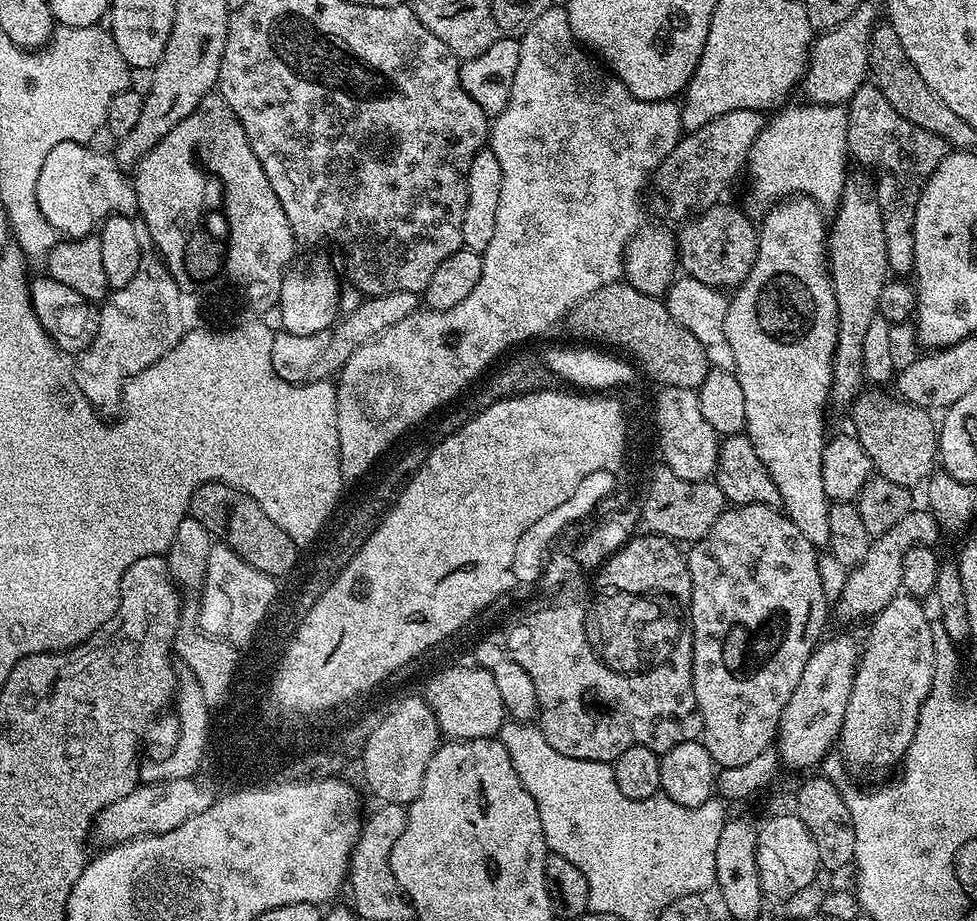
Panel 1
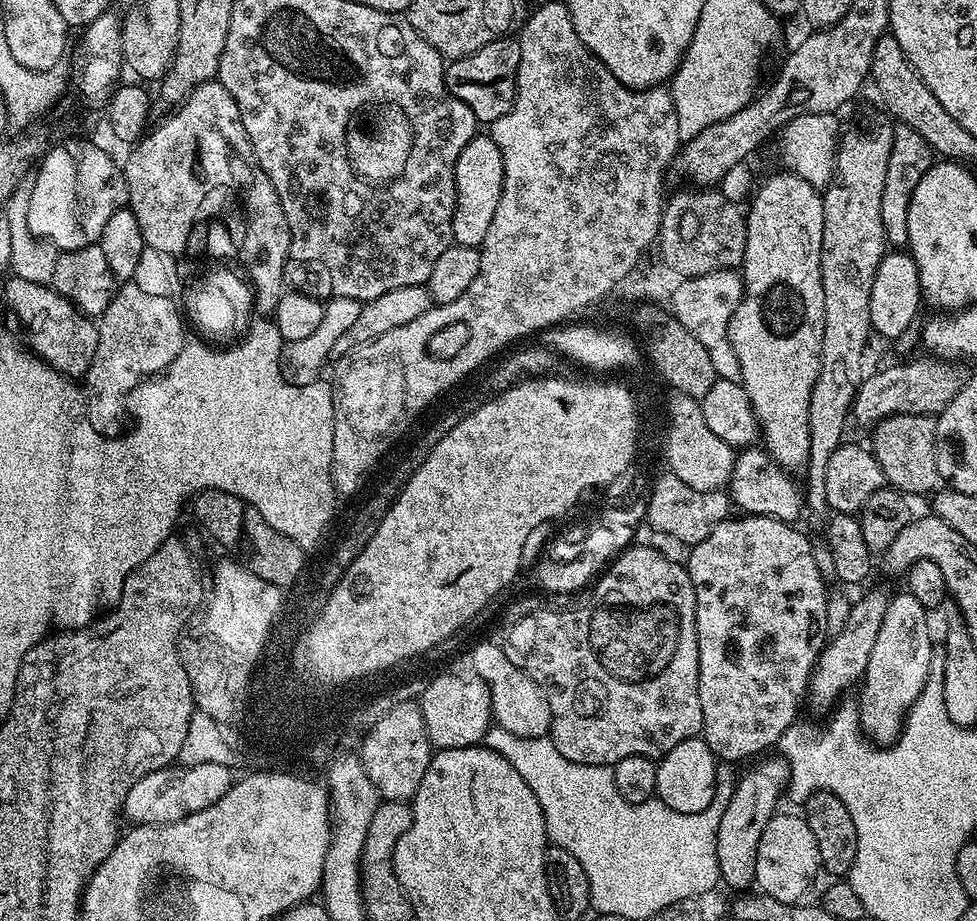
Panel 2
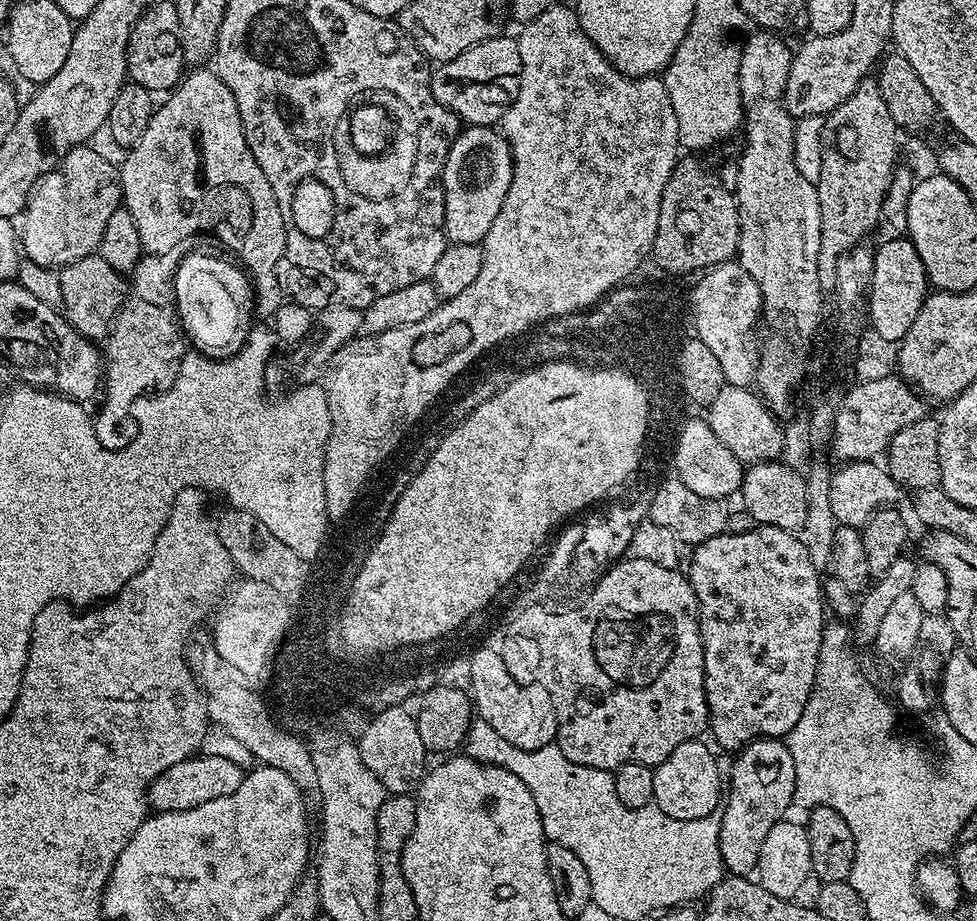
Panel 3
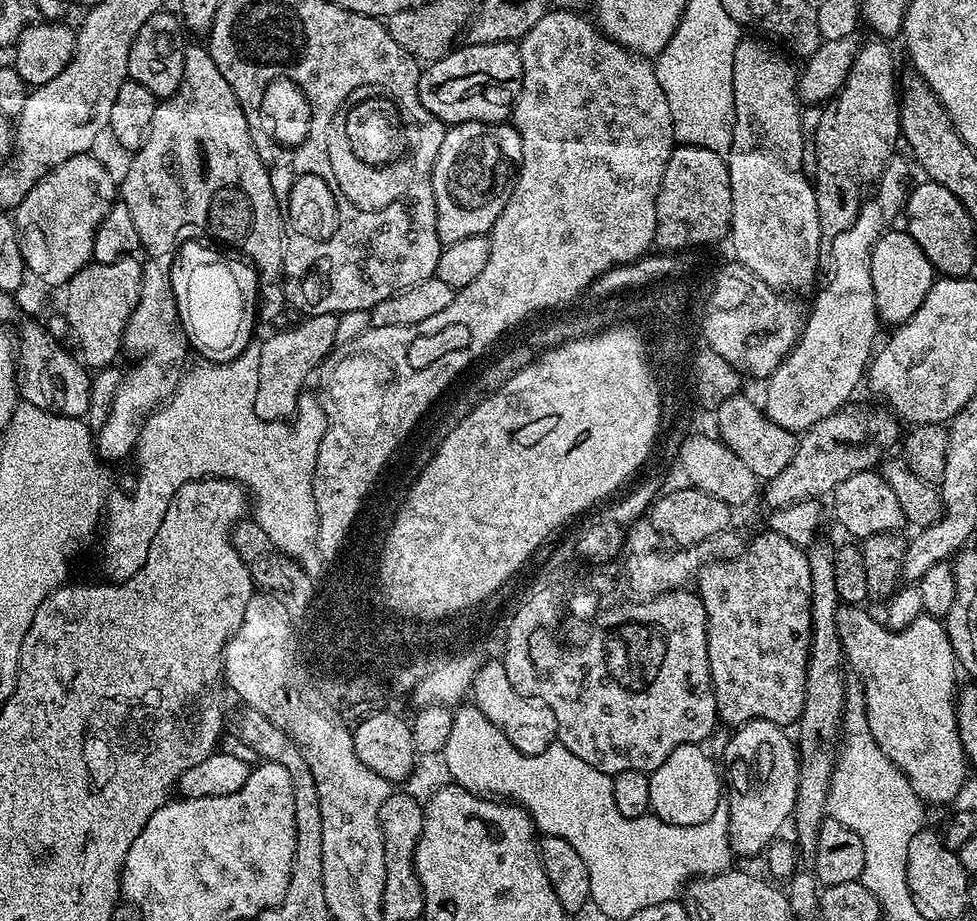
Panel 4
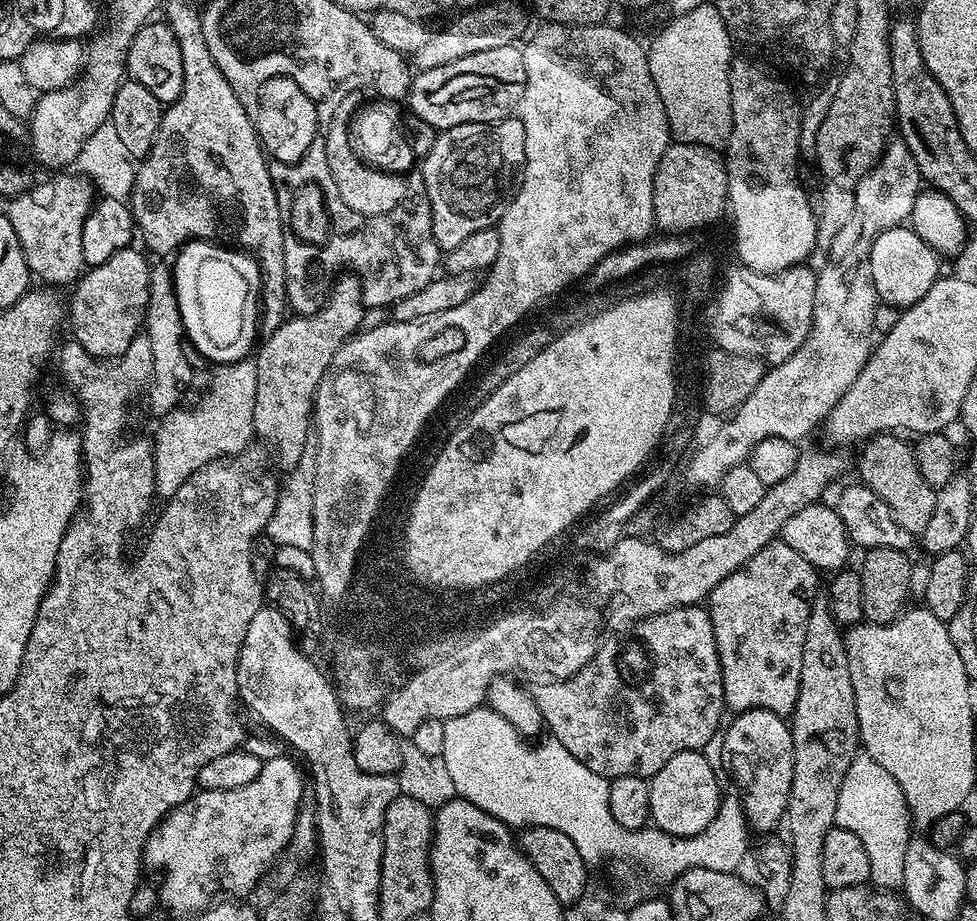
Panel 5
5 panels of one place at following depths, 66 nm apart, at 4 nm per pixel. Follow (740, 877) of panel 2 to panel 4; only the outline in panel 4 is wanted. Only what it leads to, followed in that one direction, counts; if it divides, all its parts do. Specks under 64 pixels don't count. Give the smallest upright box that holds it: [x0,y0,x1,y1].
[723,720,800,856]

